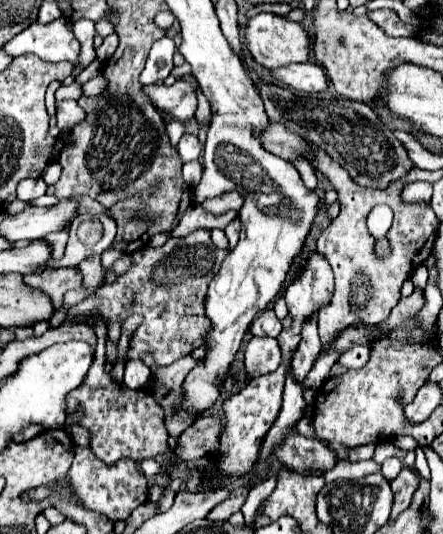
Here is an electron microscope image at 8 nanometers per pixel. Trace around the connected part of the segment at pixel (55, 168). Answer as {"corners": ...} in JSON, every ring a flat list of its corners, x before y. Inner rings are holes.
{"corners":[[54,162,48,165,46,170,42,174,42,178,47,185,56,183,61,175,62,167,58,162]]}

